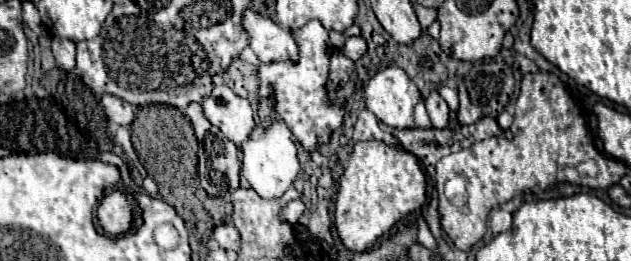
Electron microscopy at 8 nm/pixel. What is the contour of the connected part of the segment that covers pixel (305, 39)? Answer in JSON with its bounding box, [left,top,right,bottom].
[260,20,344,150]

